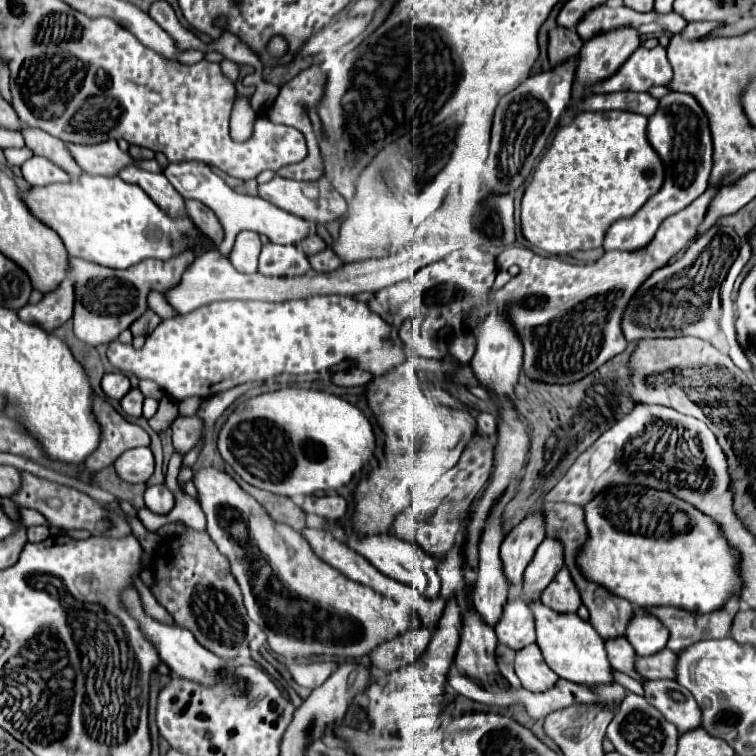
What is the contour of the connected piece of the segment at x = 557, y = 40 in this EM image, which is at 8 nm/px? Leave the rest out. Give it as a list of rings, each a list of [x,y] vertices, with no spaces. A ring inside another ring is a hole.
[[[555,27],[549,31],[549,61],[551,65],[559,65],[575,55],[579,55],[579,49],[583,47],[581,37],[577,35],[575,29],[563,29],[563,27]]]

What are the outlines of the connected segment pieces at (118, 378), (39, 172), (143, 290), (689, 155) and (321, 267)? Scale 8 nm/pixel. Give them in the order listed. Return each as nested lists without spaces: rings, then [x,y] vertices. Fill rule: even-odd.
[[[105,373],[101,385],[105,395],[111,399],[121,399],[127,393],[127,389],[131,389],[131,383],[123,373]]]
[[[31,157],[21,165],[21,171],[23,171],[23,179],[33,187],[43,187],[71,179],[67,173],[63,173],[61,167],[57,167],[45,157]]]
[[[183,253],[183,257],[175,257],[175,261],[141,261],[139,265],[133,265],[125,271],[117,271],[71,257],[69,277],[75,283],[75,335],[89,345],[111,343],[119,337],[121,331],[129,329],[129,325],[147,311],[147,295],[153,289],[159,293],[167,293],[171,285],[179,283],[183,269],[187,269],[193,259],[193,253]]]
[[[667,93],[659,99],[659,109],[649,117],[647,123],[647,139],[651,147],[659,153],[663,167],[665,167],[665,181],[663,187],[647,199],[647,203],[629,219],[615,221],[603,241],[603,249],[623,249],[623,251],[635,251],[639,247],[645,247],[665,217],[685,209],[691,201],[695,201],[709,185],[711,175],[711,155],[713,155],[713,143],[709,133],[709,121],[701,105],[689,97],[687,93]]]
[[[327,247],[327,249],[323,249],[323,253],[315,253],[315,255],[311,255],[311,257],[307,257],[309,261],[311,261],[311,269],[315,269],[315,271],[335,271],[335,269],[339,269],[343,263],[339,261],[339,257]]]

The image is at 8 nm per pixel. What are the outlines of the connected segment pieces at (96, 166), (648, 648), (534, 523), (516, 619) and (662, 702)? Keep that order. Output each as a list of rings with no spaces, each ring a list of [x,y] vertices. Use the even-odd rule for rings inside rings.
[[[105,141],[101,145],[83,147],[83,145],[69,145],[69,151],[73,159],[79,163],[79,167],[85,173],[101,173],[101,175],[117,175],[123,165],[129,165],[135,161],[137,165],[143,165],[147,171],[159,173],[159,163],[153,161],[137,161],[129,153],[123,153],[117,145],[117,141]]]
[[[643,607],[635,609],[635,617],[627,627],[627,641],[633,645],[639,657],[659,653],[659,649],[665,649],[667,639],[669,629],[659,619],[645,613]]]
[[[535,511],[531,517],[523,519],[501,543],[499,557],[503,561],[503,573],[509,585],[521,585],[523,571],[531,563],[537,545],[545,539],[543,533],[543,513]]]
[[[509,599],[495,633],[499,643],[505,643],[515,651],[535,643],[535,617],[531,617],[529,605],[521,599]]]
[[[657,679],[647,681],[643,687],[645,699],[659,709],[667,721],[675,723],[679,733],[687,733],[701,725],[701,709],[697,701],[677,681]]]

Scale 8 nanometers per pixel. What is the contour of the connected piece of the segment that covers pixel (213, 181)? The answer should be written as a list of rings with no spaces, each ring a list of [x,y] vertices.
[[[183,161],[183,163],[169,163],[167,169],[163,171],[165,177],[169,179],[169,183],[185,197],[185,199],[195,199],[201,201],[203,205],[207,205],[211,211],[215,211],[215,215],[219,217],[223,229],[225,229],[225,239],[219,245],[219,253],[223,253],[223,257],[229,259],[229,253],[233,249],[235,237],[239,231],[251,229],[257,231],[261,235],[267,235],[271,243],[283,243],[283,245],[293,245],[299,243],[303,237],[315,233],[315,223],[305,221],[301,217],[295,217],[275,205],[271,205],[269,201],[261,199],[261,197],[251,197],[251,195],[241,195],[235,193],[219,175],[215,175],[209,165],[199,163],[199,161]]]

